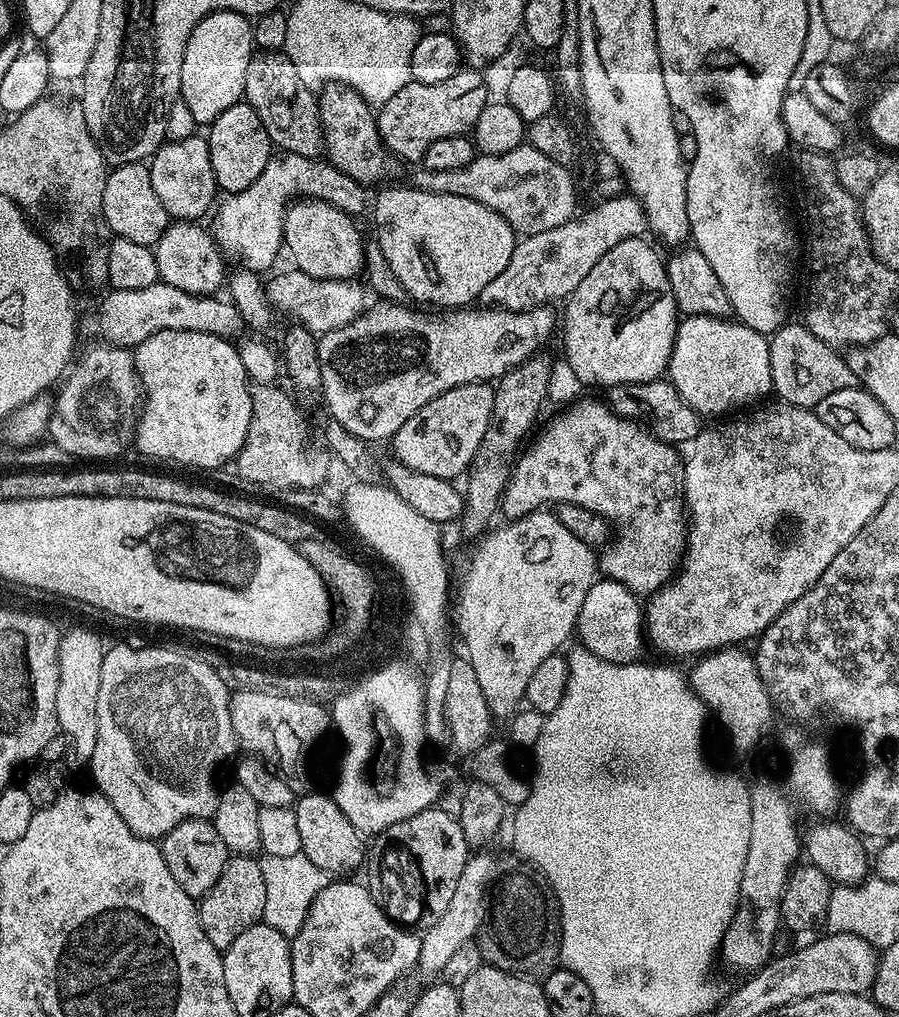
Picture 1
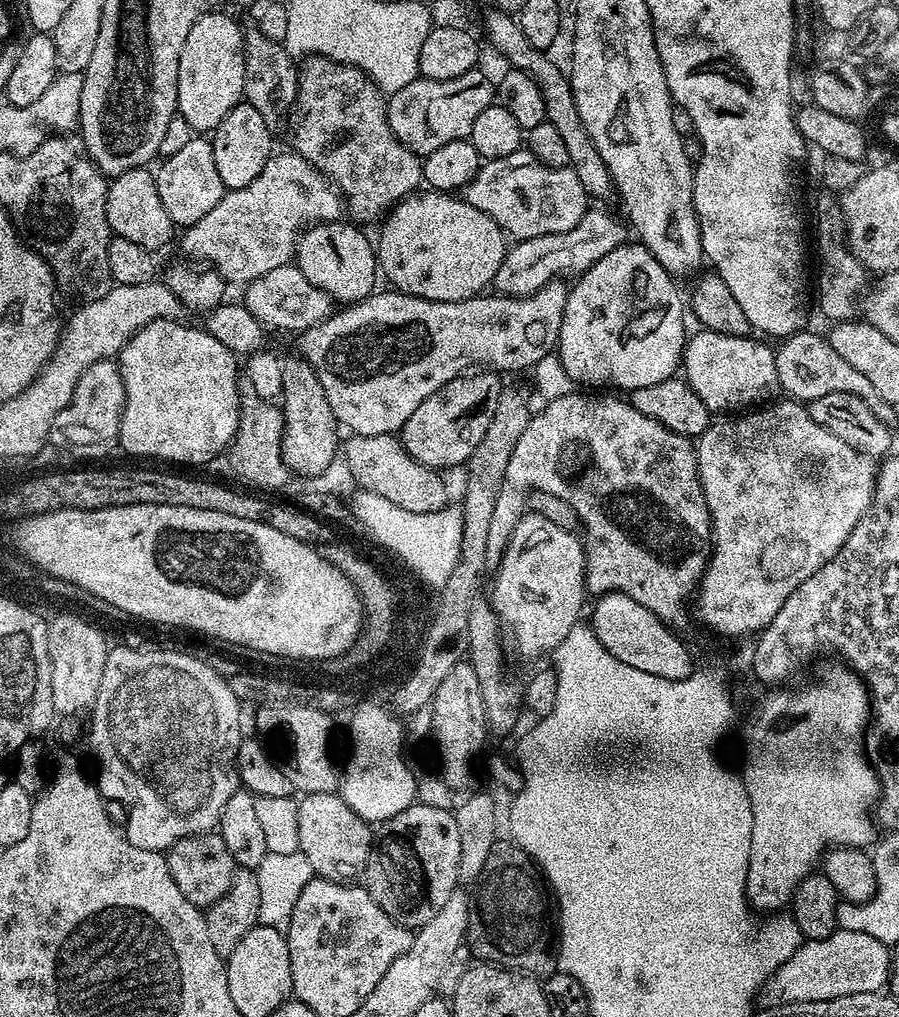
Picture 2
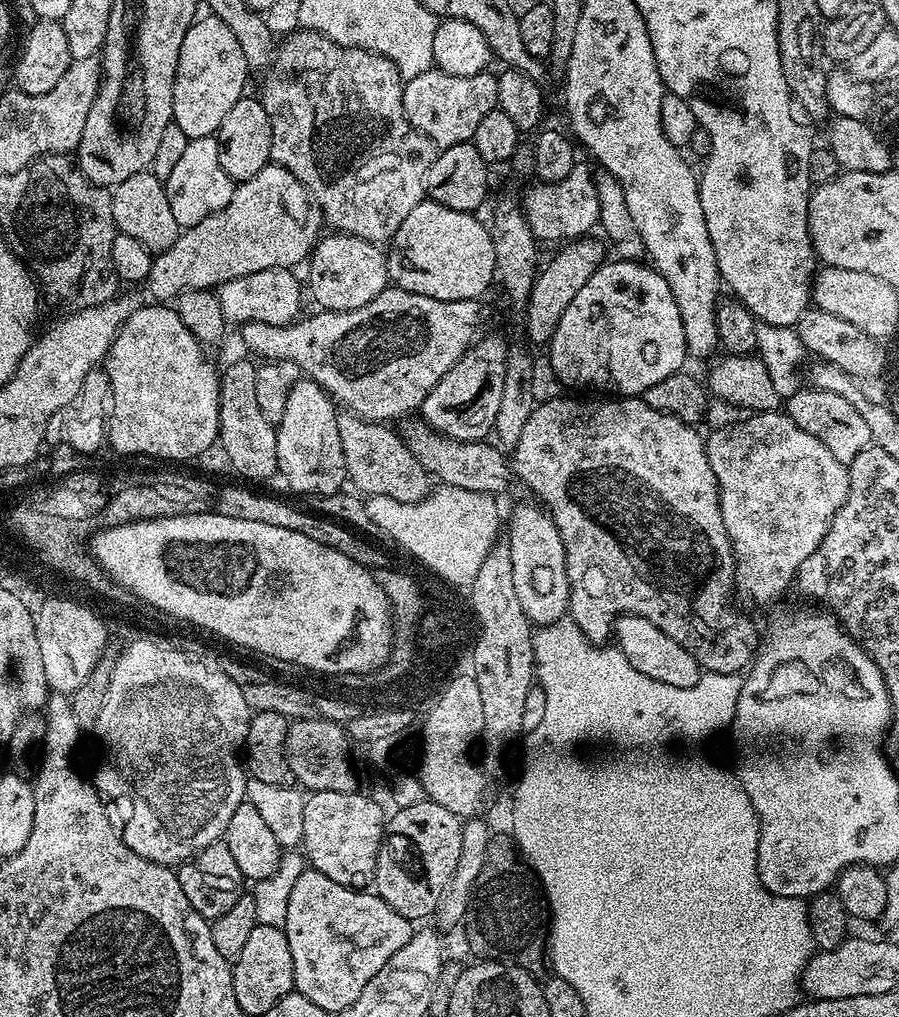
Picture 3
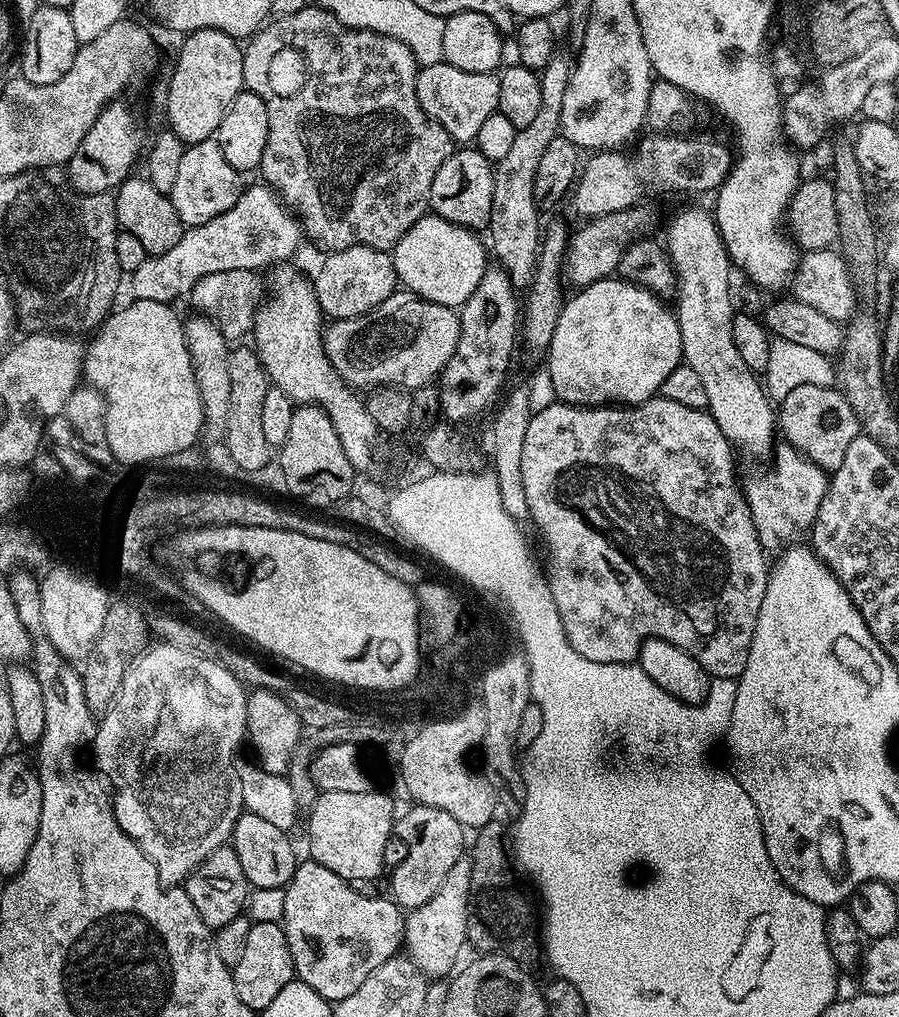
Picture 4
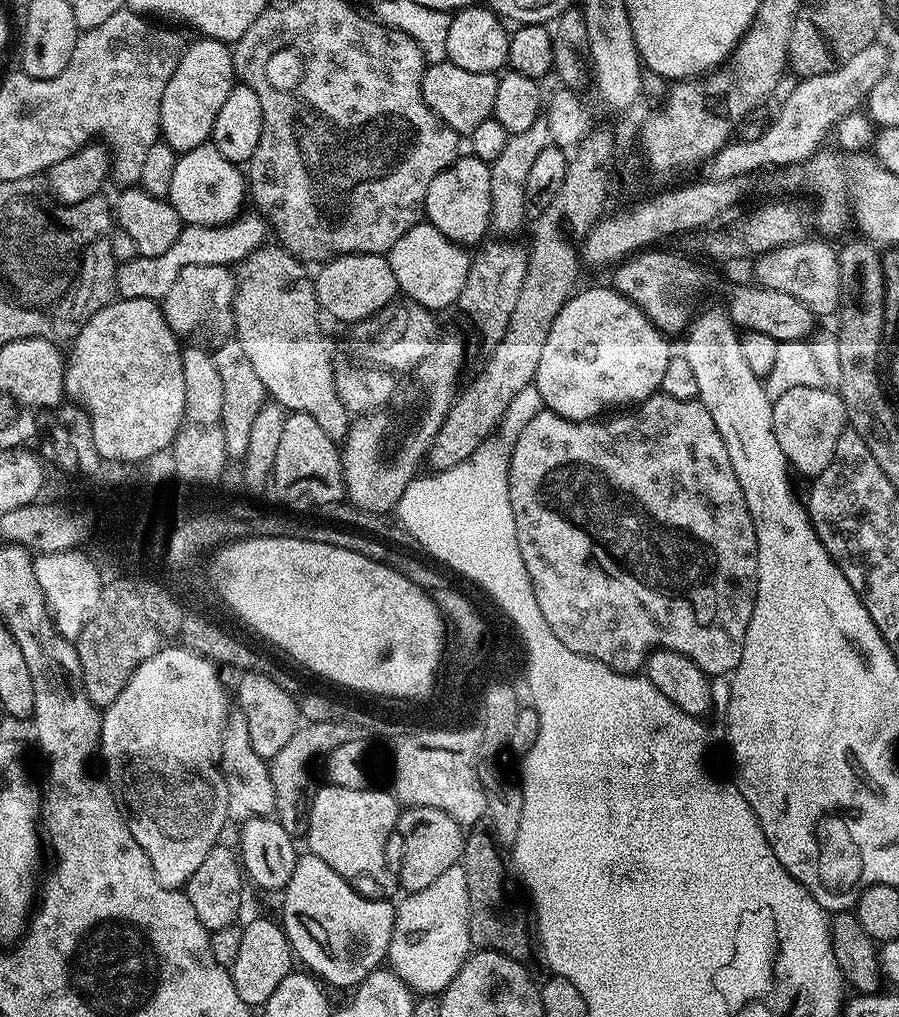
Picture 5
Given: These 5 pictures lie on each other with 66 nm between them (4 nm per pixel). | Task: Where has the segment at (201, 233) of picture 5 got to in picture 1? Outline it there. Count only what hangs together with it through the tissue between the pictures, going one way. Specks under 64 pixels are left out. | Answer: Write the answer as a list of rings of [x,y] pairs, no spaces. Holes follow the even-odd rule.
[[[285,152],[273,155],[266,170],[250,182],[244,192],[233,192],[219,201],[214,215],[211,217],[210,231],[216,239],[225,257],[240,260],[243,267],[251,272],[264,274],[264,271],[282,252],[284,242],[284,216],[288,213],[288,205],[301,199],[321,200],[327,204],[341,208],[349,216],[359,217],[359,212],[369,211],[369,189],[359,180],[354,180],[331,164],[327,159],[303,157],[302,154]]]

